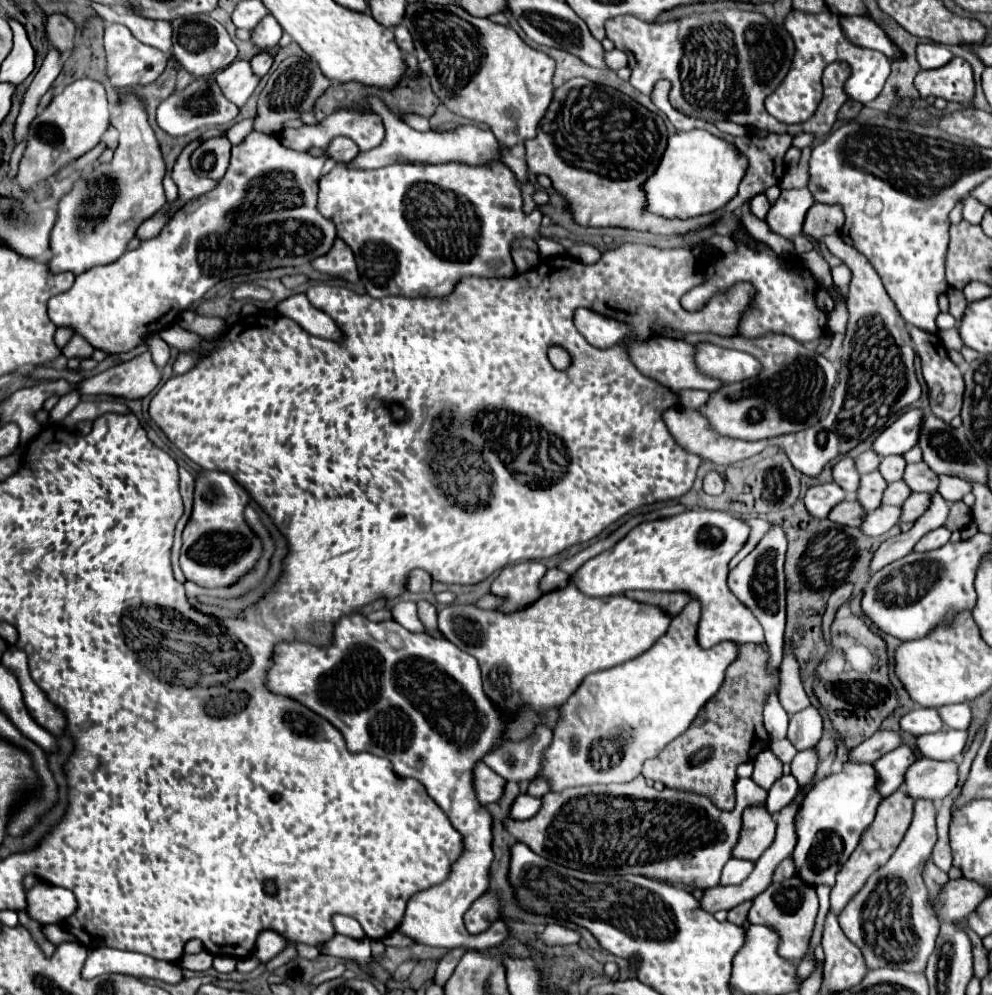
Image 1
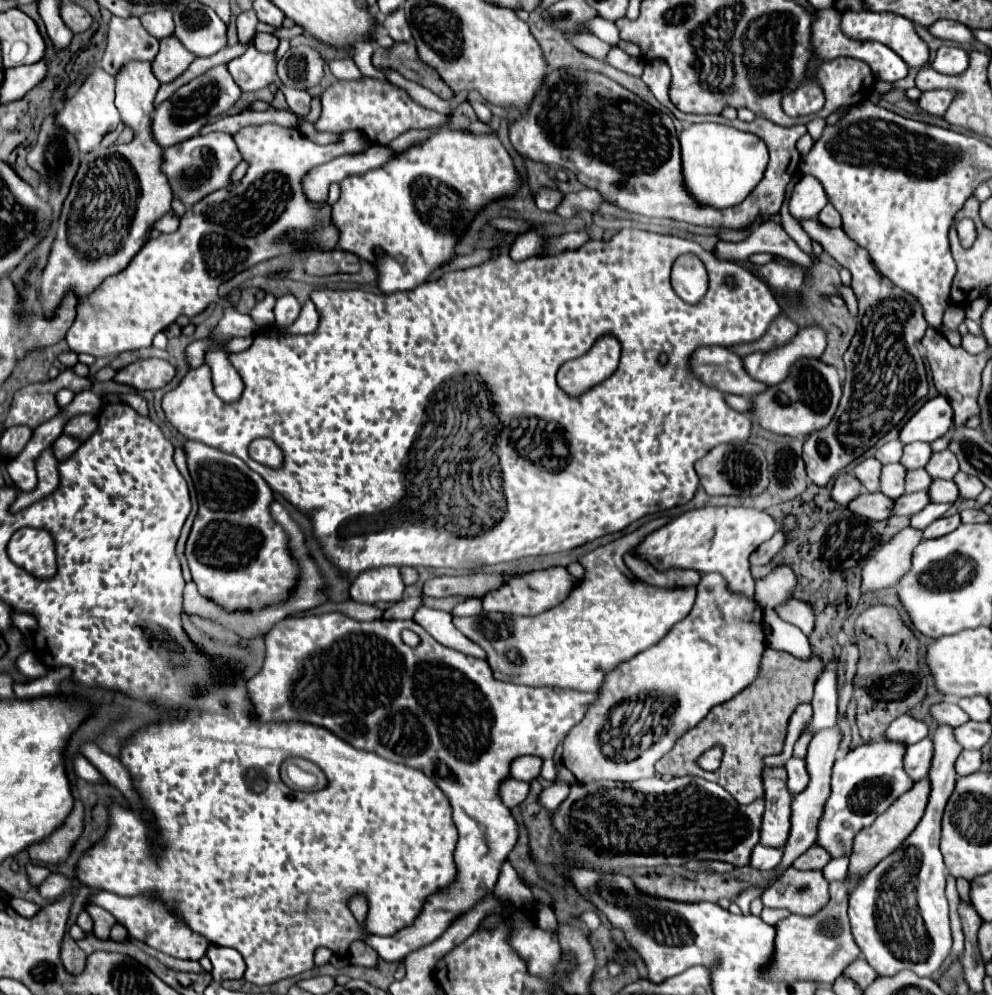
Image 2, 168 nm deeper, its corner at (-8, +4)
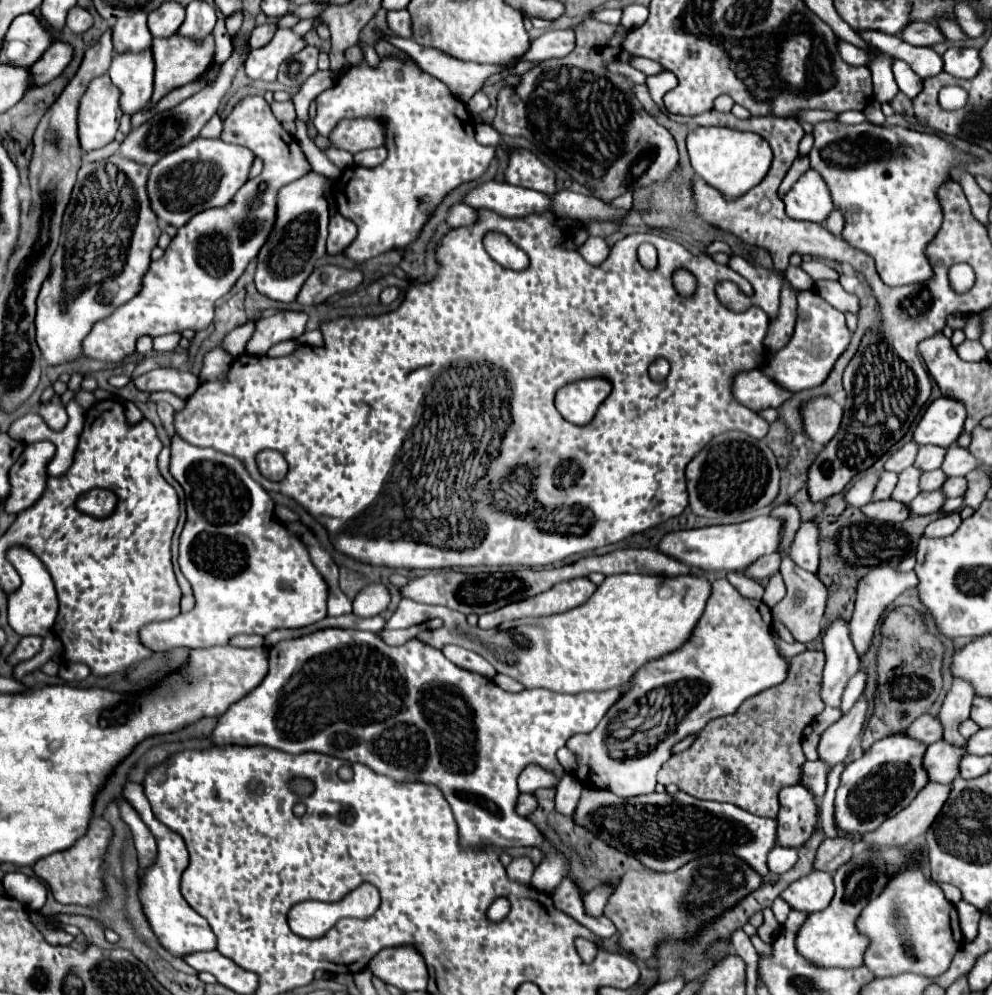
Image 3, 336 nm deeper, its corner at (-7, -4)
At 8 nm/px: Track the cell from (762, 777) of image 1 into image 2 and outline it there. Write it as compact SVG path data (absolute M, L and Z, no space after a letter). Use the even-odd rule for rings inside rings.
M783 767L765 769L765 815L761 829L761 843L769 847L783 847L791 831L791 801L787 789L787 771Z

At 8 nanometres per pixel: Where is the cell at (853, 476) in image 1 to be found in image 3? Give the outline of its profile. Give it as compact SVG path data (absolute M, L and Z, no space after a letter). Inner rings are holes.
M882 471L880 477L878 477L878 485L874 489L874 501L880 501L880 499L888 499L892 489L896 487L896 481L898 481L898 475L892 473L892 471Z

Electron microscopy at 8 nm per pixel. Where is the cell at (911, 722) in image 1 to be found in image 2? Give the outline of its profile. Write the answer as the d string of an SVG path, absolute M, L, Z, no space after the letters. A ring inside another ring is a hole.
M943 701L943 703L933 705L931 713L933 713L933 717L935 717L935 721L937 721L937 723L939 723L939 721L943 721L943 723L947 723L947 725L951 725L951 727L959 727L959 725L963 725L963 723L967 723L967 721L969 721L967 713L965 713L959 705L945 703L945 701Z

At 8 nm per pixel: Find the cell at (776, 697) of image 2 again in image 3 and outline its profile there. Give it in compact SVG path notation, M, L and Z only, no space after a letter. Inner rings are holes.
M804 651L790 659L788 677L782 685L770 687L748 701L744 701L738 713L718 717L718 721L710 721L702 733L696 735L696 741L690 749L672 755L658 773L658 783L668 785L674 783L678 789L698 797L698 799L714 799L738 805L752 815L760 817L776 817L778 813L778 791L788 785L800 783L800 765L806 761L800 741L802 729L814 721L816 715L822 713L824 703L818 695L822 683L822 669L824 669L824 653L822 651Z

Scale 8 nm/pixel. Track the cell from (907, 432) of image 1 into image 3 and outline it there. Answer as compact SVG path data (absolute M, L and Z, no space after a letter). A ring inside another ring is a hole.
M940 397L930 403L912 439L918 445L950 447L962 433L964 419L966 419L966 411L960 401Z

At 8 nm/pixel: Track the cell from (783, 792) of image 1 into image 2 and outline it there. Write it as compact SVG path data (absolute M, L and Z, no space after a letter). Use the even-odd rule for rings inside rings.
M791 757L785 763L785 769L787 769L787 775L789 775L787 787L791 789L791 793L801 793L809 783L809 773L807 773L807 767L805 767L805 759Z

